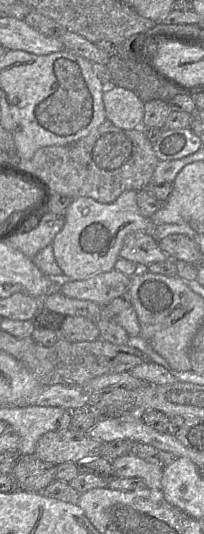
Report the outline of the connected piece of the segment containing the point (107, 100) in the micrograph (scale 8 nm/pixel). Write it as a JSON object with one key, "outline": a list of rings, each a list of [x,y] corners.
{"outline":[[[114,86],[103,92],[106,119],[124,130],[141,128],[144,103],[130,90]]]}

